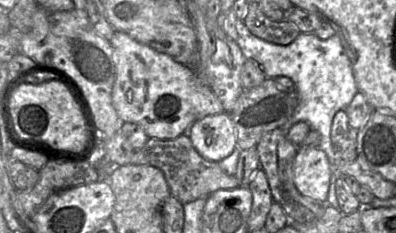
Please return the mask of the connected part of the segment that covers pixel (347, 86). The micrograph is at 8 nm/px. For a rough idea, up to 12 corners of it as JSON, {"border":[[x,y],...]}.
{"border":[[236,22],[236,41],[266,78],[285,76],[300,103],[280,127],[306,122],[332,162],[335,114],[359,91],[340,37],[288,45]]}

